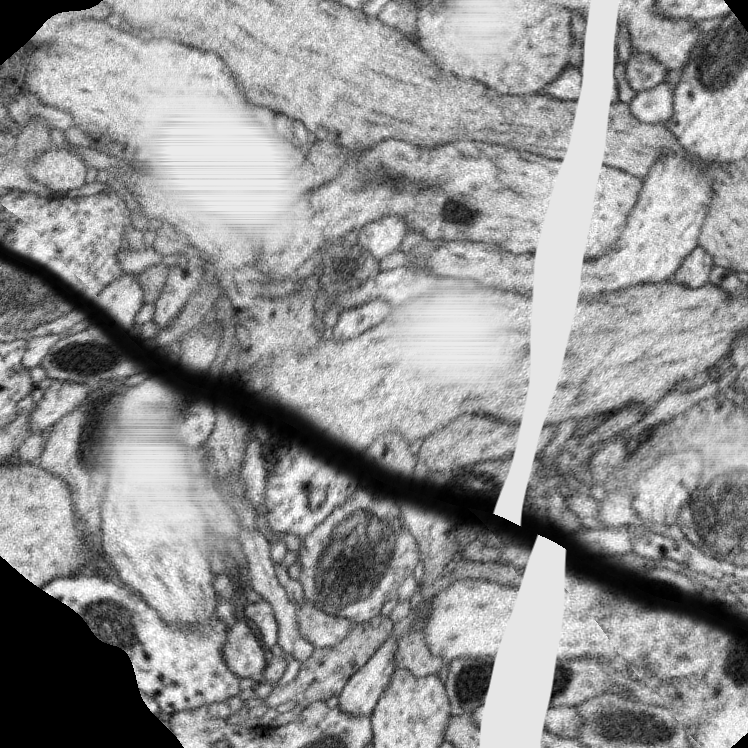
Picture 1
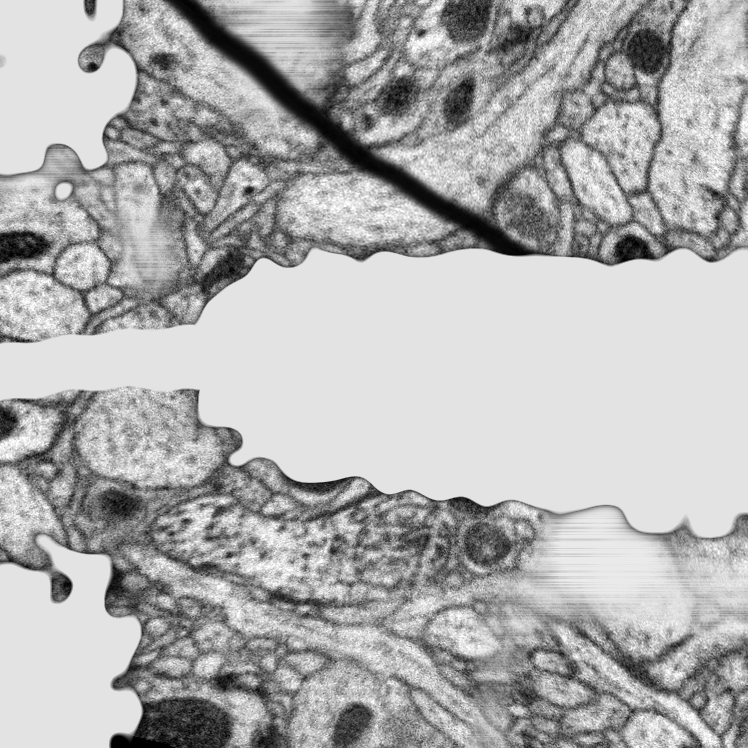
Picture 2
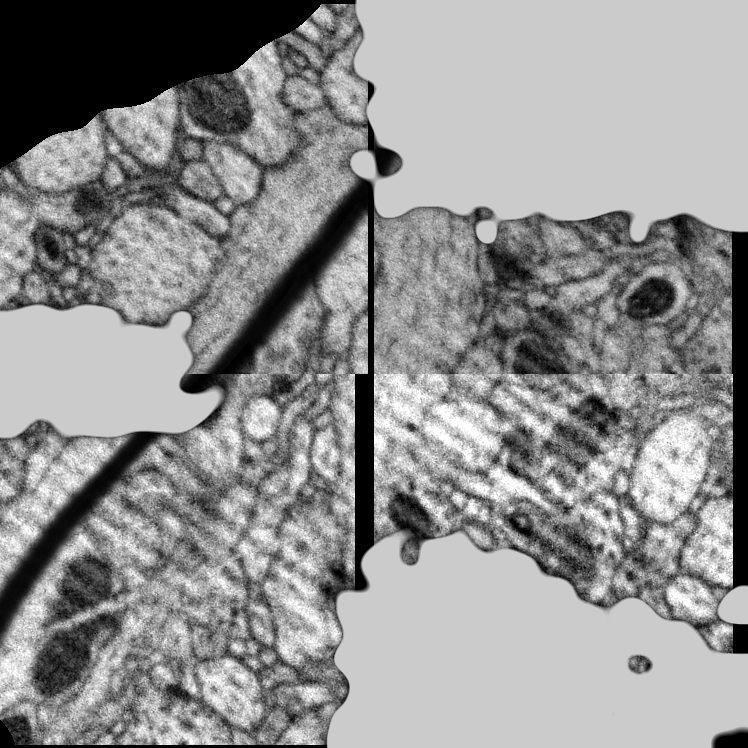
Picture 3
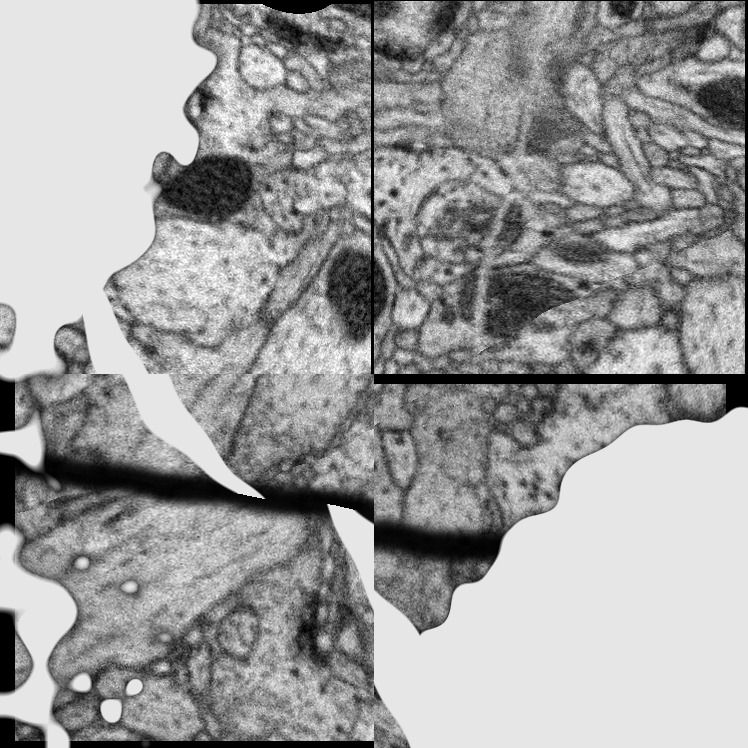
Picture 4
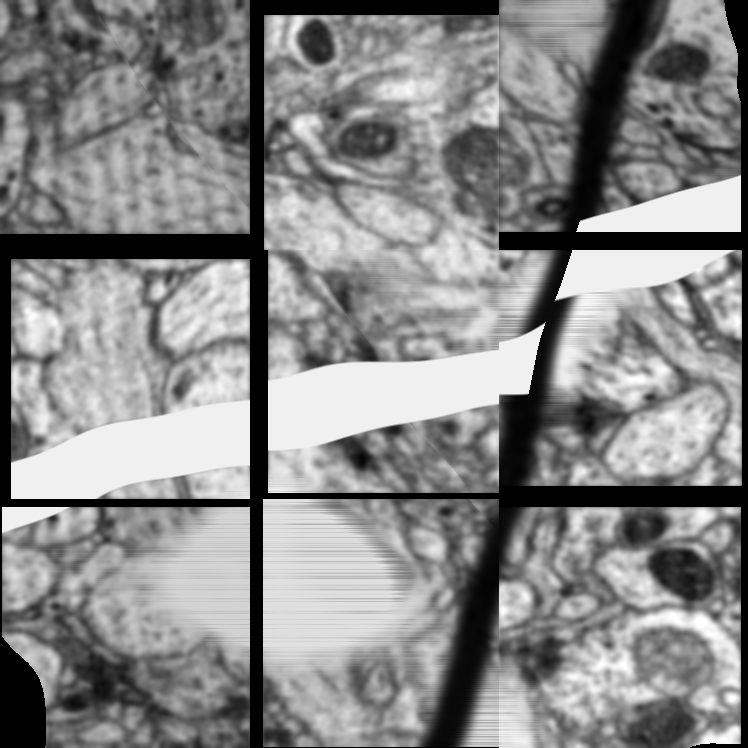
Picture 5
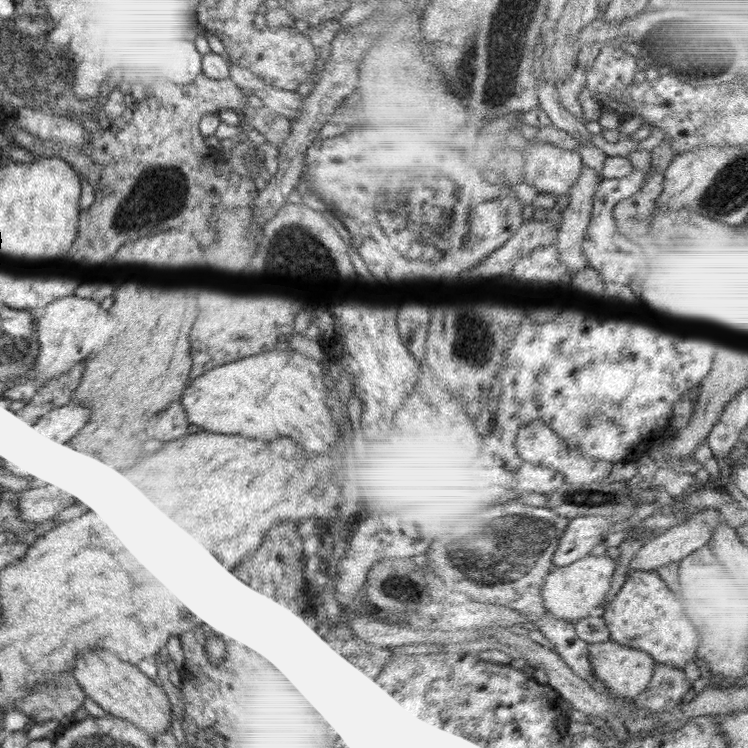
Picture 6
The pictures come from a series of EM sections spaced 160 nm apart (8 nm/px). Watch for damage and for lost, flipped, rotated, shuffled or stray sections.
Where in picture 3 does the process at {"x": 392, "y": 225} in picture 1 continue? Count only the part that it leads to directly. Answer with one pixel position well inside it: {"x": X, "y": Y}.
{"x": 259, "y": 420}

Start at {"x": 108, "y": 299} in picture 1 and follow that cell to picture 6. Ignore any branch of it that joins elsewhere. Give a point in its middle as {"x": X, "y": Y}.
{"x": 549, "y": 168}

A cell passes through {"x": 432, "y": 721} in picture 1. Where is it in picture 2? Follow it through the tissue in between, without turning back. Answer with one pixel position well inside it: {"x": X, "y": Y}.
{"x": 624, "y": 137}

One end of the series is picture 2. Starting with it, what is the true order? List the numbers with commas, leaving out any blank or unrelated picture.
2, 4, 6, 5, 3, 1

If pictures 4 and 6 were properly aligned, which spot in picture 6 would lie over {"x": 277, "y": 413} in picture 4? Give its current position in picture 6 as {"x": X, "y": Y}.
{"x": 228, "y": 317}

